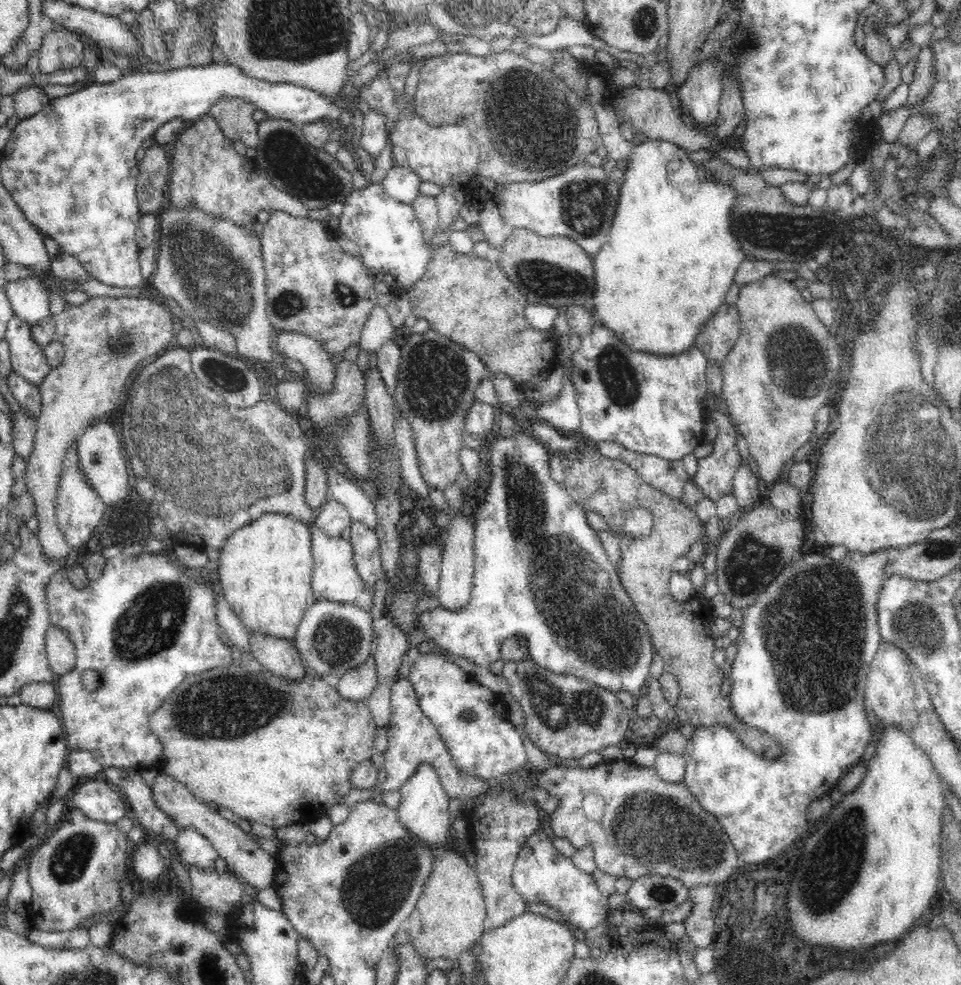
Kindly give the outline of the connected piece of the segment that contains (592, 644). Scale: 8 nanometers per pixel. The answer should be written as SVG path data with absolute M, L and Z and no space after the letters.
M518 428L518 436L516 438L498 438L496 442L490 444L488 454L490 454L490 468L492 468L492 478L490 478L490 486L486 492L486 502L478 508L476 512L476 528L473 530L473 546L474 546L474 580L472 588L469 590L468 601L461 607L454 609L444 608L440 605L432 611L424 611L420 614L421 626L425 634L434 640L443 650L452 652L456 656L462 656L478 666L488 667L492 662L500 660L500 644L507 638L514 637L514 634L530 638L530 657L537 666L544 667L545 670L553 672L554 675L575 676L577 679L584 679L587 682L594 683L598 687L605 688L612 692L620 692L625 690L632 696L639 697L646 692L648 676L650 675L650 664L652 664L652 656L655 650L651 643L651 634L646 623L639 617L639 612L635 604L628 596L626 589L622 586L621 579L612 563L608 561L606 551L602 548L596 530L588 526L586 518L584 518L584 509L571 498L566 488L554 479L550 478L548 472L548 454L544 450L544 446L540 442L536 442L530 434L526 434L522 428Z

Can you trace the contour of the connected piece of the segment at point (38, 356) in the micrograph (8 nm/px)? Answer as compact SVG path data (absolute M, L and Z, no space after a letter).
M13 315L8 321L4 337L8 343L11 370L40 387L50 366L42 345L31 335L31 325Z

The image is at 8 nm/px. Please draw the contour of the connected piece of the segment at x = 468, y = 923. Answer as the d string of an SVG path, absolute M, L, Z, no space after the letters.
M444 850L440 857L432 862L432 872L428 874L422 892L410 916L404 920L403 927L410 936L410 943L424 960L448 958L458 960L463 953L470 951L481 941L485 931L486 908L483 890L476 869L466 863L464 856L452 850Z

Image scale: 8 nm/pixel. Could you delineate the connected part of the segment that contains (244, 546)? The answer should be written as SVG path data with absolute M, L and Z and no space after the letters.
M272 513L262 515L246 526L235 530L220 552L218 580L222 585L222 596L250 632L250 657L256 658L263 667L276 676L288 680L302 678L306 674L306 666L290 640L294 638L304 613L314 600L311 589L313 554L309 523L289 518L286 515Z

